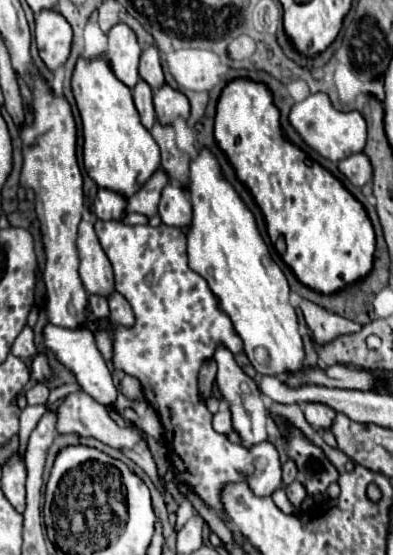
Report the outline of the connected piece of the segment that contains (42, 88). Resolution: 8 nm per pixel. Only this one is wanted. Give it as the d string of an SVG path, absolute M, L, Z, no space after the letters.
M35 75L35 121L33 125L25 125L21 129L21 141L23 141L23 169L21 169L21 181L27 181L27 185L35 191L35 211L37 219L41 221L41 235L43 235L43 247L47 253L47 265L45 265L45 285L47 285L47 319L49 323L65 329L77 329L83 327L87 321L87 309L89 309L89 295L81 283L79 277L79 251L77 251L77 227L81 221L81 213L85 209L83 199L83 177L77 165L75 157L75 121L71 115L71 107L65 97L55 97L47 83Z

